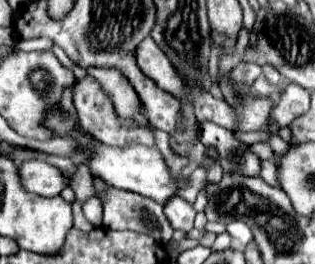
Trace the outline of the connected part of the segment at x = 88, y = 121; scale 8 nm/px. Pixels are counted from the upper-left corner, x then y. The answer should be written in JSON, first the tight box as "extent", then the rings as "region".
{"extent":[74,77,150,147],"region":[[[86,77],[78,81],[74,93],[74,107],[78,111],[80,125],[86,133],[92,133],[100,143],[110,147],[126,147],[130,143],[150,145],[150,129],[126,129],[116,121],[116,111],[96,83],[96,79]]]}

